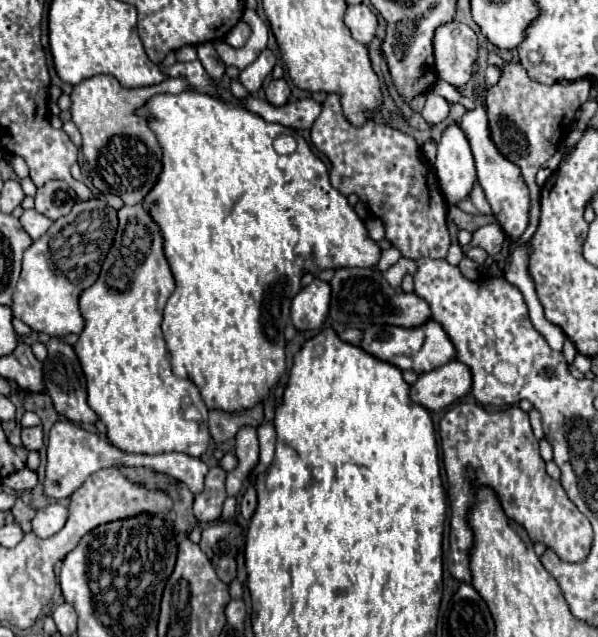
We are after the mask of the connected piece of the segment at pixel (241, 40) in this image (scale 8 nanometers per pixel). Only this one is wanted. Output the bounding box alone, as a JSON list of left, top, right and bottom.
[226,22,250,48]

